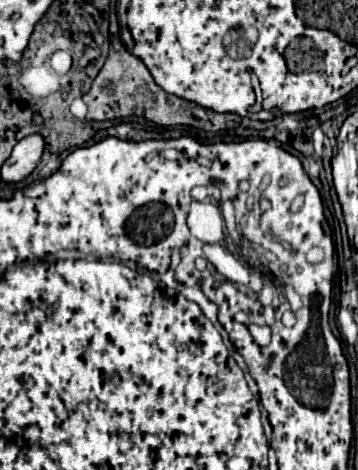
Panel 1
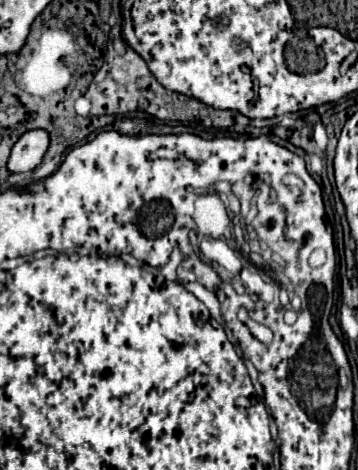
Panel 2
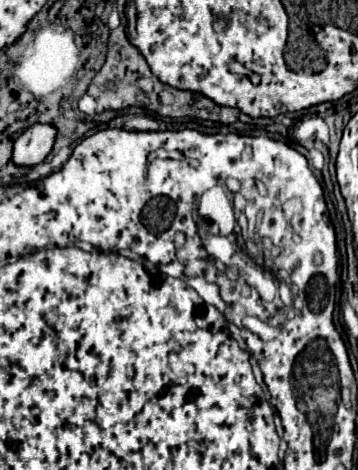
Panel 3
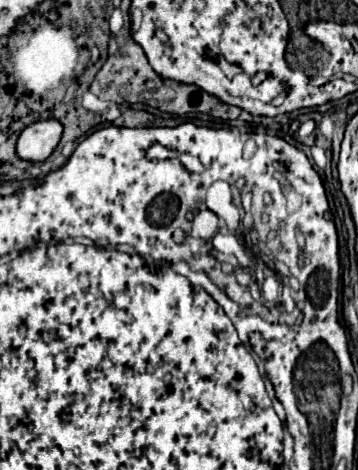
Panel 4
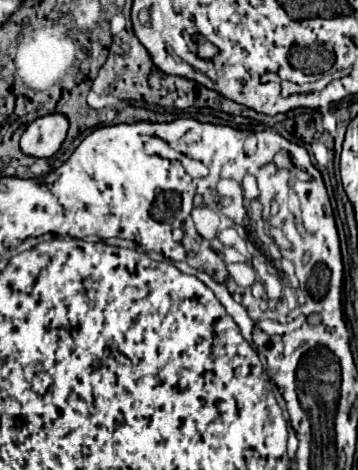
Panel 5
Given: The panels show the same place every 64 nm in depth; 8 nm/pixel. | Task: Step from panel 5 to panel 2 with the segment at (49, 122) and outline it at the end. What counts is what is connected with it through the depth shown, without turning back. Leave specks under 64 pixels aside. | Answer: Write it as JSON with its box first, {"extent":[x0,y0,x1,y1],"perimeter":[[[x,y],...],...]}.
{"extent":[8,128,50,174],"perimeter":[[[36,128],[36,130],[24,132],[12,148],[12,154],[8,160],[8,170],[12,174],[32,172],[42,162],[48,146],[50,146],[50,134],[46,130]]]}

